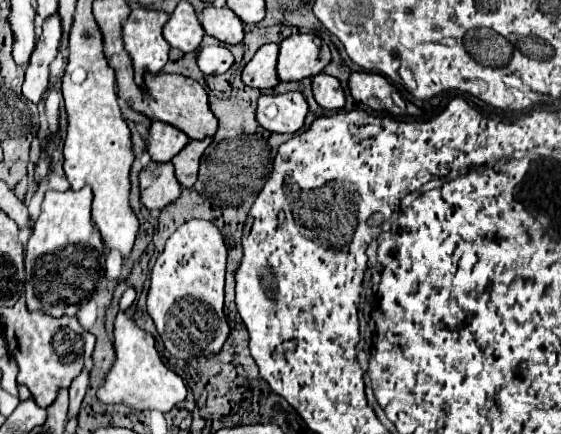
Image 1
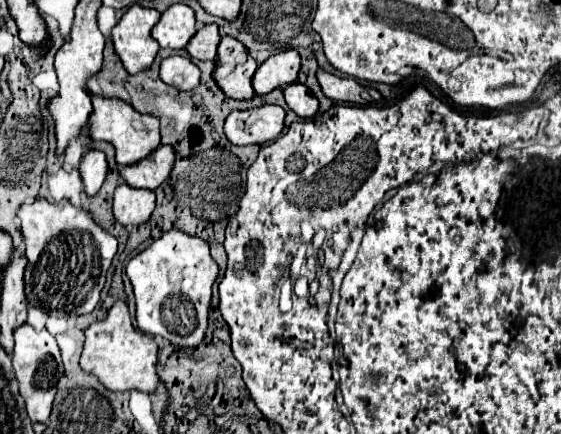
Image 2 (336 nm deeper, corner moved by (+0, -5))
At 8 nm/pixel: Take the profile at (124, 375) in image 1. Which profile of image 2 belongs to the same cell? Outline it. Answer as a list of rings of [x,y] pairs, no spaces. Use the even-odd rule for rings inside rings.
[[[116,301],[112,309],[108,311],[108,317],[104,321],[92,323],[86,329],[86,343],[84,353],[80,357],[80,367],[94,375],[108,391],[142,391],[152,393],[158,387],[158,373],[156,373],[156,361],[158,361],[158,345],[154,337],[140,333],[130,319],[128,305],[124,301]]]

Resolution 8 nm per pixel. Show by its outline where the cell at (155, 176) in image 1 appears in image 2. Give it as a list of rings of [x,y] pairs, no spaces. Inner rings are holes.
[[[122,183],[114,191],[114,217],[122,225],[142,225],[156,207],[156,193],[150,189],[134,189]]]

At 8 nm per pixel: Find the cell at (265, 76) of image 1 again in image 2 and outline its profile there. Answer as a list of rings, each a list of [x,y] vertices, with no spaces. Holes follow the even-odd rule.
[[[222,37],[218,45],[218,59],[214,69],[214,79],[220,89],[232,99],[252,99],[252,75],[256,73],[258,61],[244,51],[244,45],[238,39]]]

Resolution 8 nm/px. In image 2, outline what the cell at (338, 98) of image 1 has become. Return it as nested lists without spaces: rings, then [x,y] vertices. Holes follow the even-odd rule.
[[[292,83],[284,87],[284,99],[288,107],[302,119],[310,119],[318,113],[318,99],[310,93],[310,89],[302,83]]]

